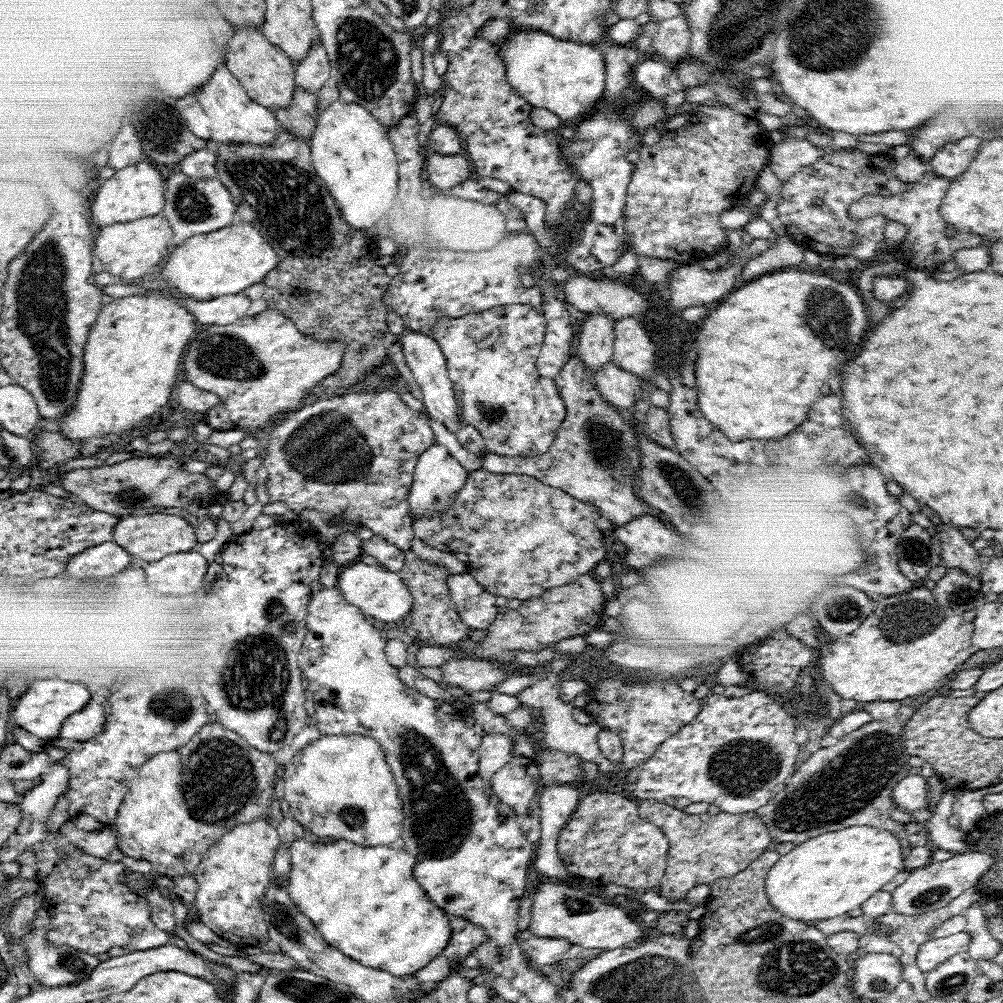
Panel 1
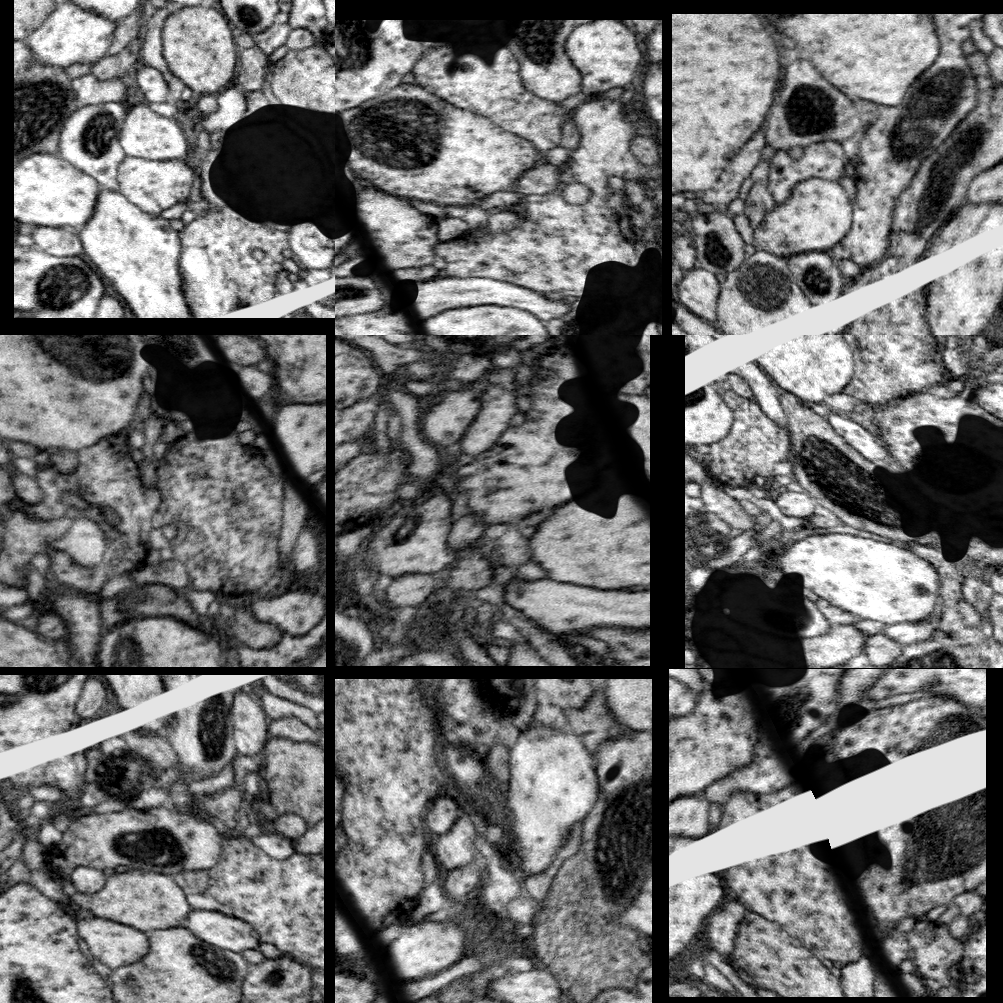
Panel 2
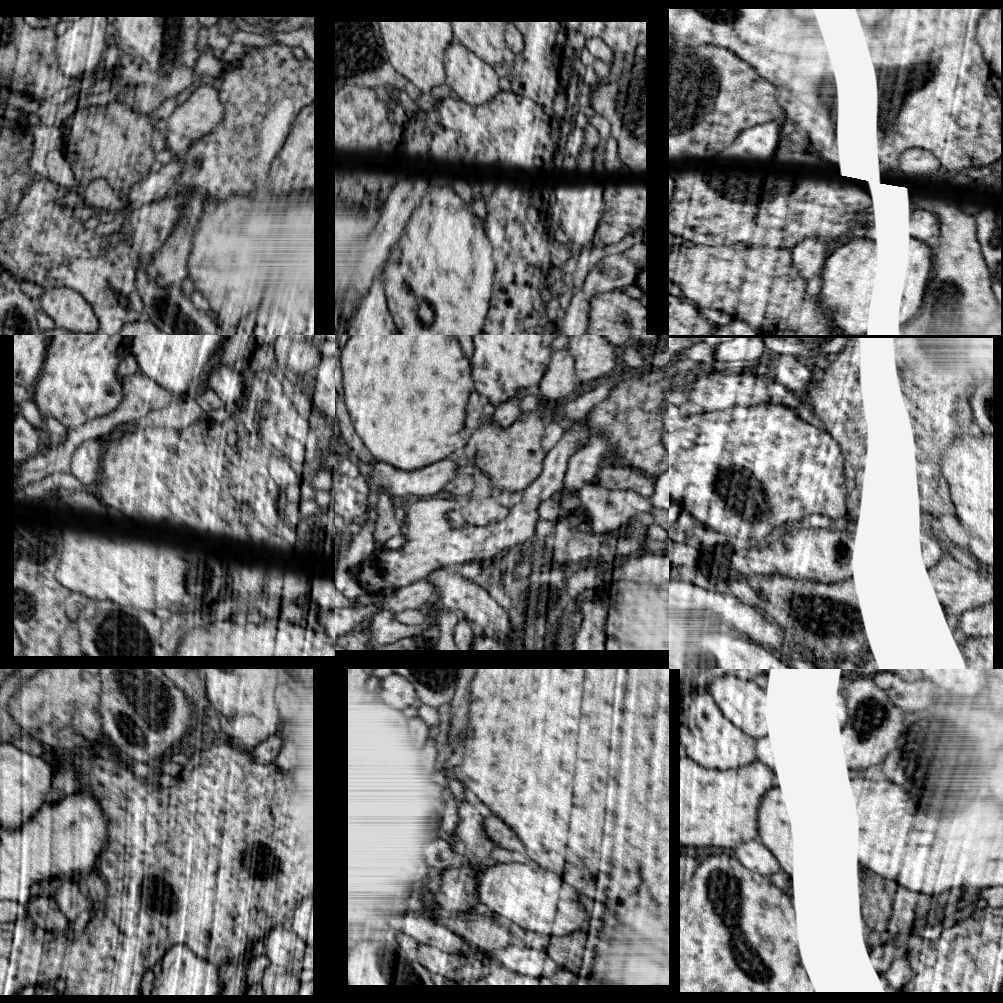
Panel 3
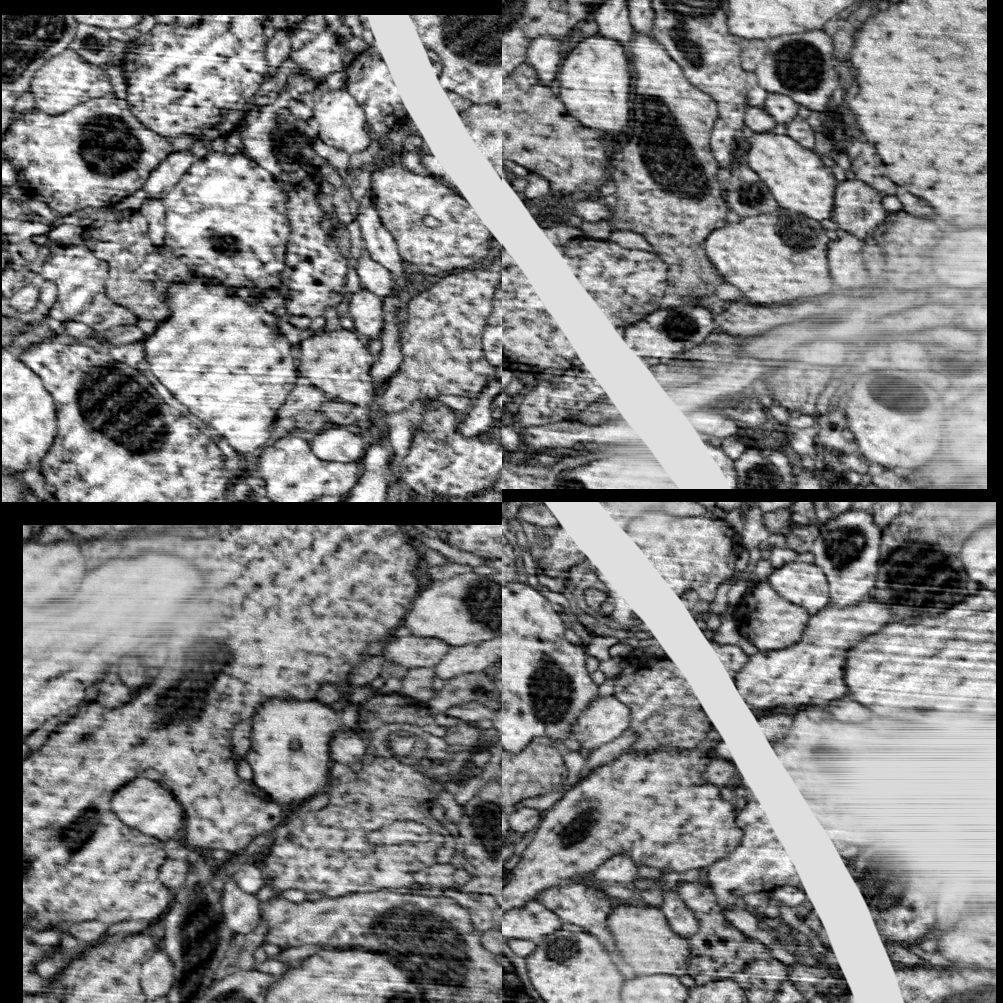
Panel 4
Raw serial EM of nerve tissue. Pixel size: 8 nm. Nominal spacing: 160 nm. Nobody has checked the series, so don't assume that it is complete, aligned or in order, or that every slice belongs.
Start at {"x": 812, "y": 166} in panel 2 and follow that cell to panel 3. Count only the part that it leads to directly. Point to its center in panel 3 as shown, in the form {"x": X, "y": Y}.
{"x": 397, "y": 691}

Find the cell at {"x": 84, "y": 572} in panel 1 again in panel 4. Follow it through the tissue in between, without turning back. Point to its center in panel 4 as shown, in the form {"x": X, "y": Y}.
{"x": 531, "y": 920}

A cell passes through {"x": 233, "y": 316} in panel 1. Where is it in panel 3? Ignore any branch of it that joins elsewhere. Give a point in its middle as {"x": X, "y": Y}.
{"x": 753, "y": 856}

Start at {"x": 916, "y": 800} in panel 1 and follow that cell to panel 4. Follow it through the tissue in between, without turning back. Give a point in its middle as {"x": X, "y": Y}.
{"x": 718, "y": 426}

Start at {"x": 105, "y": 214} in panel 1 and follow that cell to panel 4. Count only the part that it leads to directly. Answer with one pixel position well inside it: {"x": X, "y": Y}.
{"x": 803, "y": 584}

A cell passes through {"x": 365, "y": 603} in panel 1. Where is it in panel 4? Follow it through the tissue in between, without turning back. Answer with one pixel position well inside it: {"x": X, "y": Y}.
{"x": 340, "y": 118}

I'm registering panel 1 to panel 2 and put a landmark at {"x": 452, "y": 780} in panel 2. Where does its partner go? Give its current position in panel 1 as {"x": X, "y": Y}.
{"x": 420, "y": 110}

